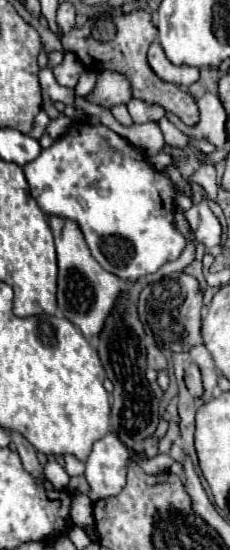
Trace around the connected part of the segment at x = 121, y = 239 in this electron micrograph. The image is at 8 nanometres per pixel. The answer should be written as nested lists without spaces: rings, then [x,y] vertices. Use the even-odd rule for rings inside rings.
[[[84,121],[72,123],[72,127],[54,141],[52,147],[24,165],[24,175],[30,185],[30,195],[46,215],[72,219],[80,225],[92,257],[110,273],[126,281],[136,281],[142,275],[156,273],[164,263],[176,261],[186,239],[174,225],[176,197],[192,197],[190,183],[180,173],[178,165],[172,163],[164,171],[156,171],[148,165],[146,157],[130,145],[128,139],[114,133],[106,125],[90,125]]]

